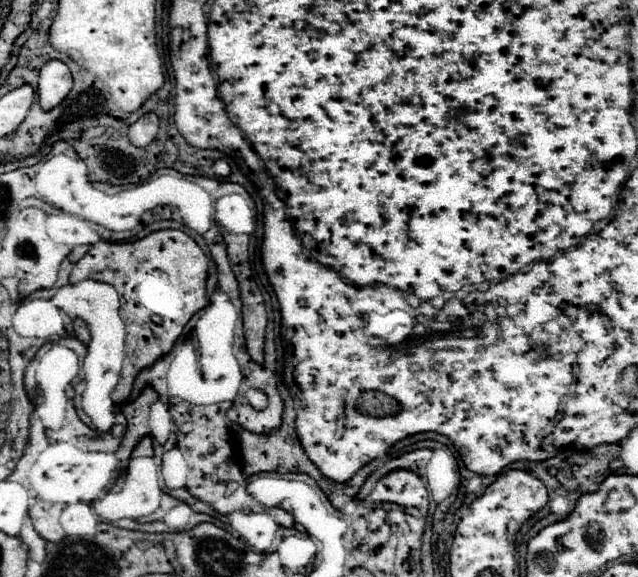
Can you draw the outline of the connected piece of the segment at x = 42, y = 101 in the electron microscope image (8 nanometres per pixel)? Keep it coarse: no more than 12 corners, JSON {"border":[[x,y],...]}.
{"border":[[51,60],[39,74],[39,106],[53,110],[73,88],[70,71]]}

